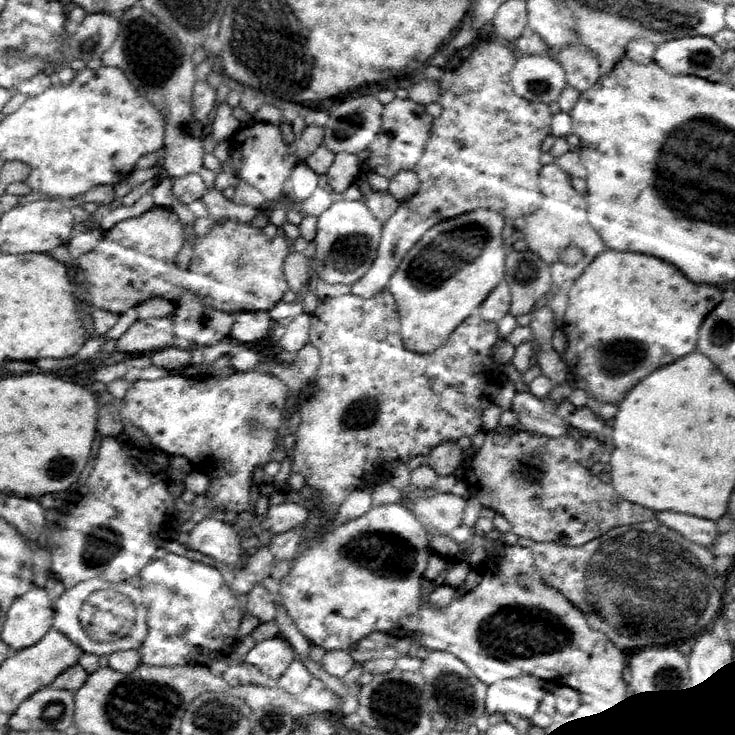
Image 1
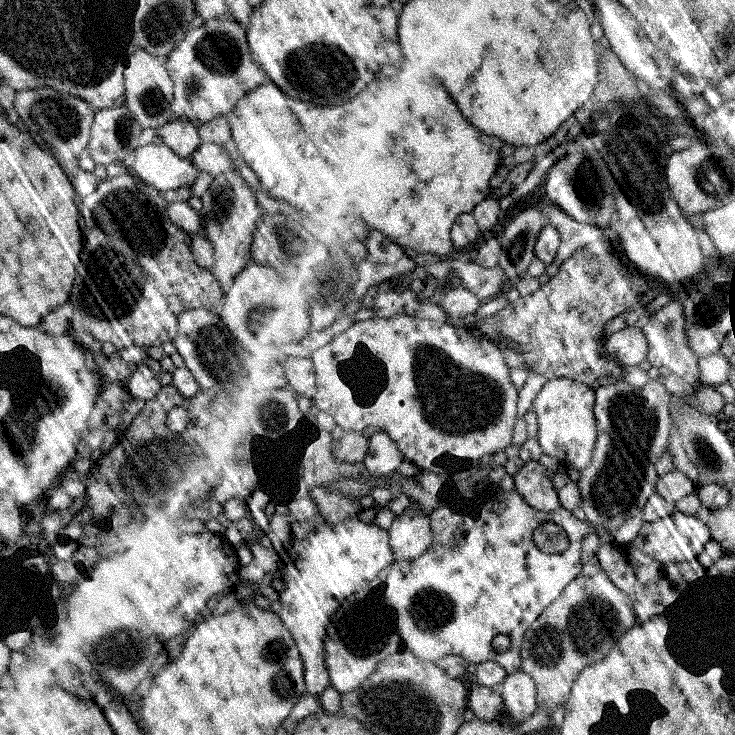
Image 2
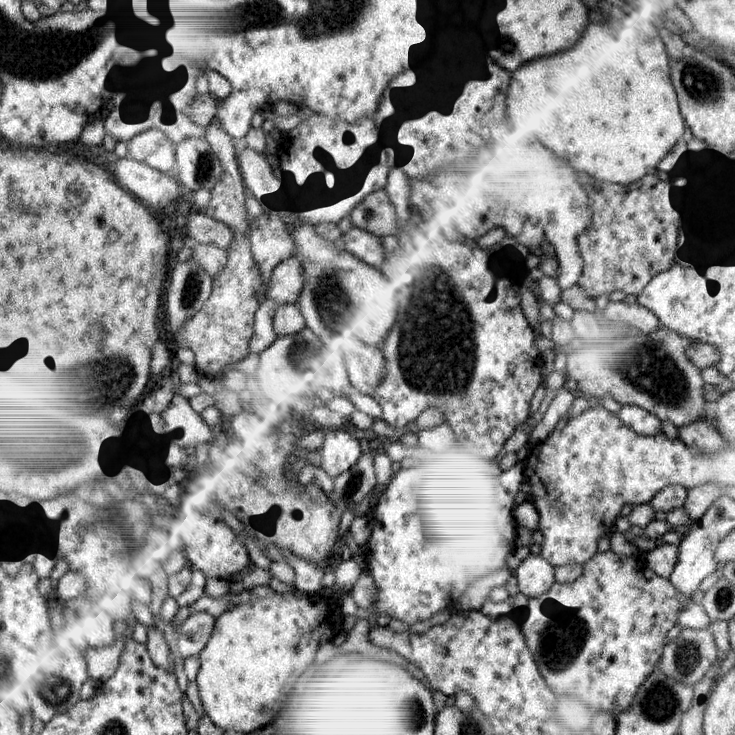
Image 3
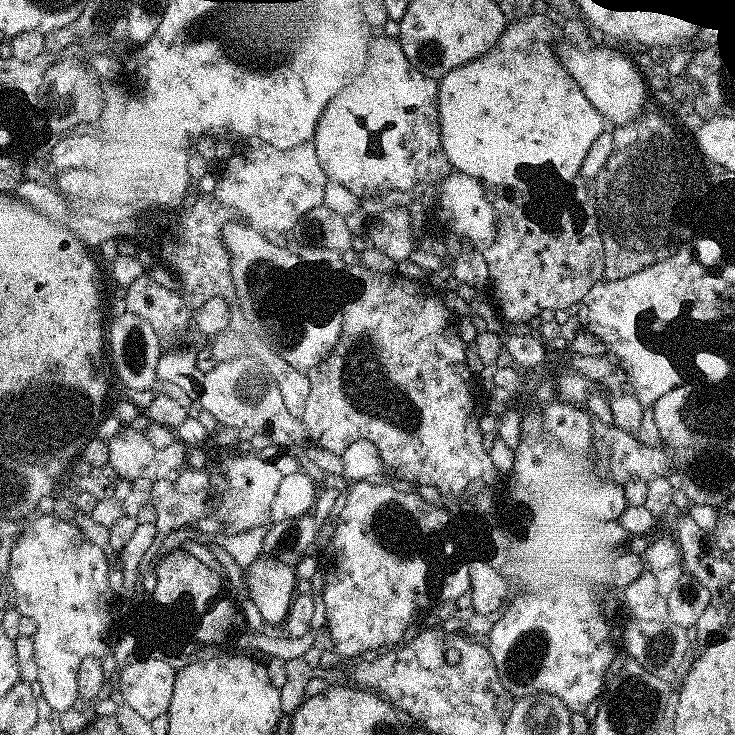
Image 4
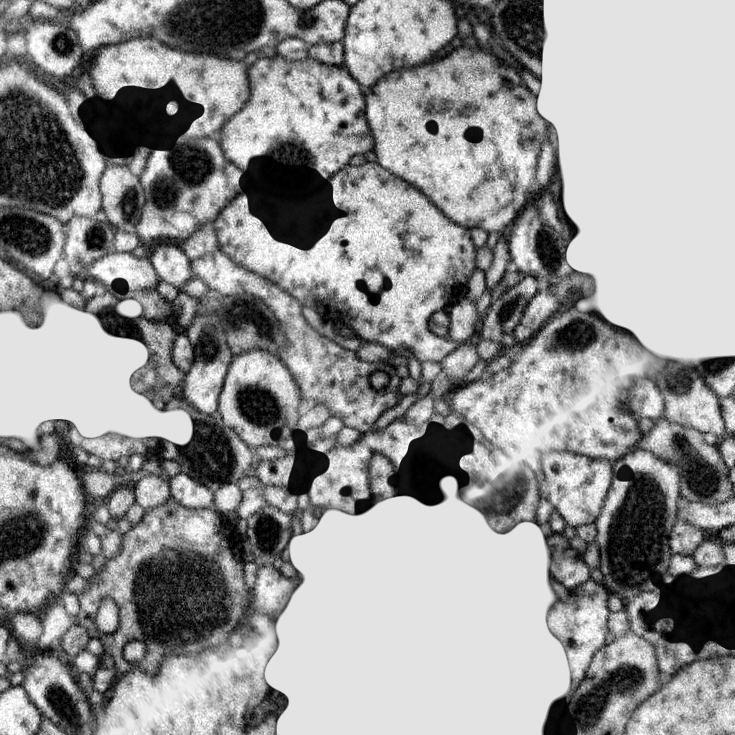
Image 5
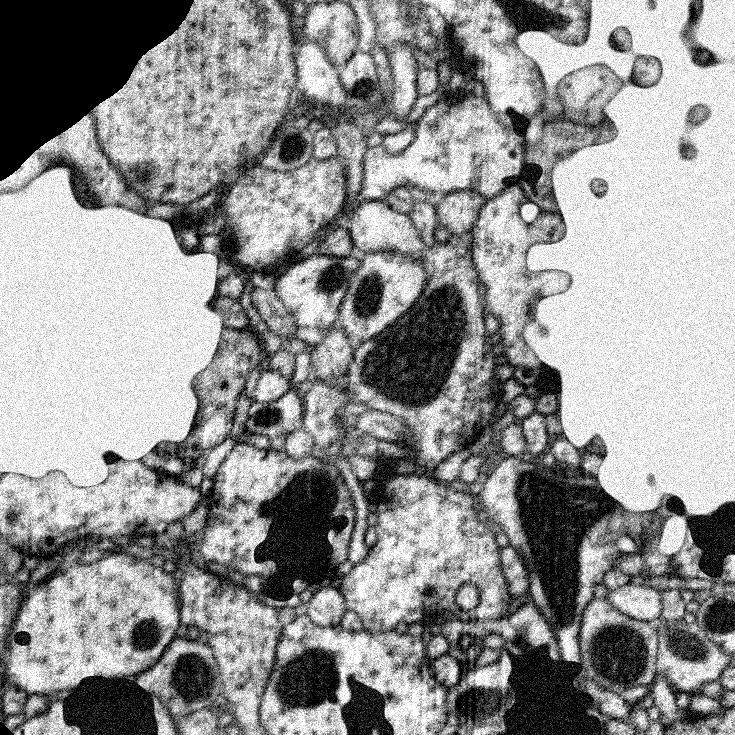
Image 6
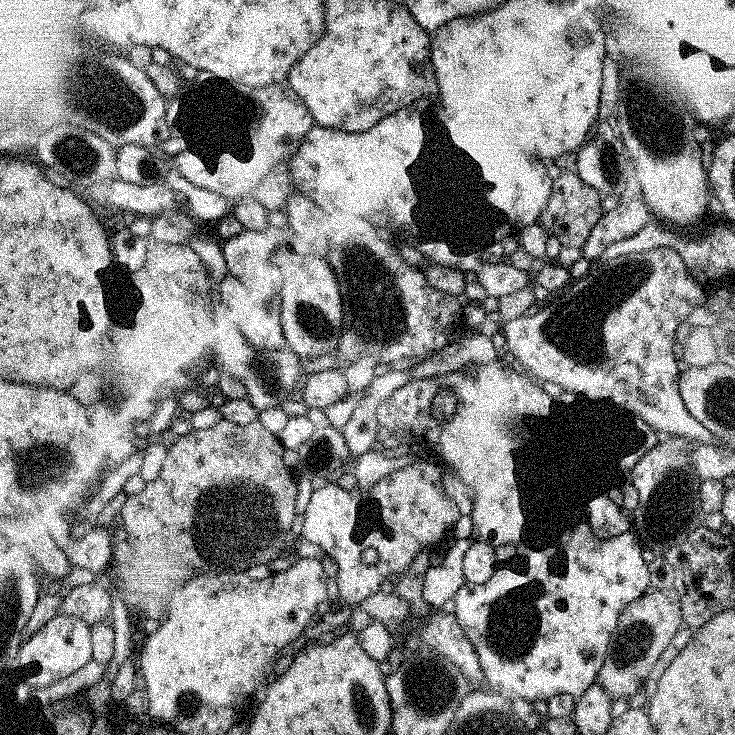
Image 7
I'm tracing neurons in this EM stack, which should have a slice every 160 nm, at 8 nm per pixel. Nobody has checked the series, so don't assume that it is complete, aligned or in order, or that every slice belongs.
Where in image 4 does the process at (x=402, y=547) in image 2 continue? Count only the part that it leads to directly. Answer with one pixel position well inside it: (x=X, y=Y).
(x=488, y=586)

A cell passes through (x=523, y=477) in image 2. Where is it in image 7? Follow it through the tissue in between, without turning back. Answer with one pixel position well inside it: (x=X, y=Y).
(x=606, y=520)

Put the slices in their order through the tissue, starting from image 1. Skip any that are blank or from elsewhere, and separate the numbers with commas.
1, 4, 3, 6, 7, 5, 2

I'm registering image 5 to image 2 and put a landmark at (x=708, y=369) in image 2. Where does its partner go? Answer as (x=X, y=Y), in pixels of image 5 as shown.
(x=718, y=420)

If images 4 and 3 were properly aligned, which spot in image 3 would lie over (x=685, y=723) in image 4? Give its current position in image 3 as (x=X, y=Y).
(x=716, y=722)

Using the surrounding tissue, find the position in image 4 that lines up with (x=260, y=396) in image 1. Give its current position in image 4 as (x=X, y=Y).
(x=369, y=517)

